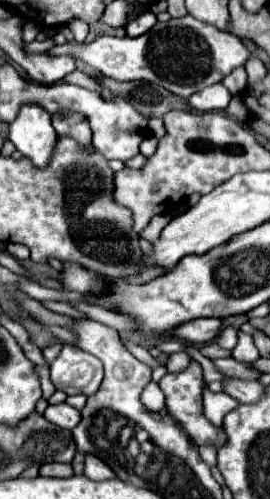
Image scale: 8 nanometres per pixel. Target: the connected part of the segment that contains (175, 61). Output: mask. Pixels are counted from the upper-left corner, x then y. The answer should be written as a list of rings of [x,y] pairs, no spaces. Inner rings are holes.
[[[194,16],[172,18],[168,22],[156,22],[152,30],[138,38],[130,36],[98,36],[92,42],[66,42],[46,52],[48,56],[72,56],[98,70],[102,76],[128,82],[144,80],[162,88],[206,88],[222,82],[234,68],[244,66],[250,58],[246,44],[224,30],[218,30]]]

